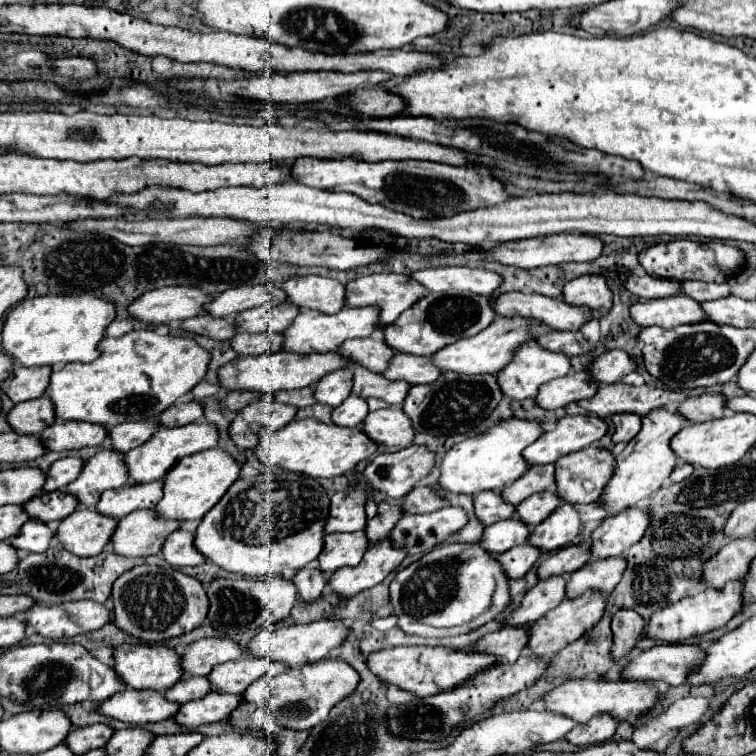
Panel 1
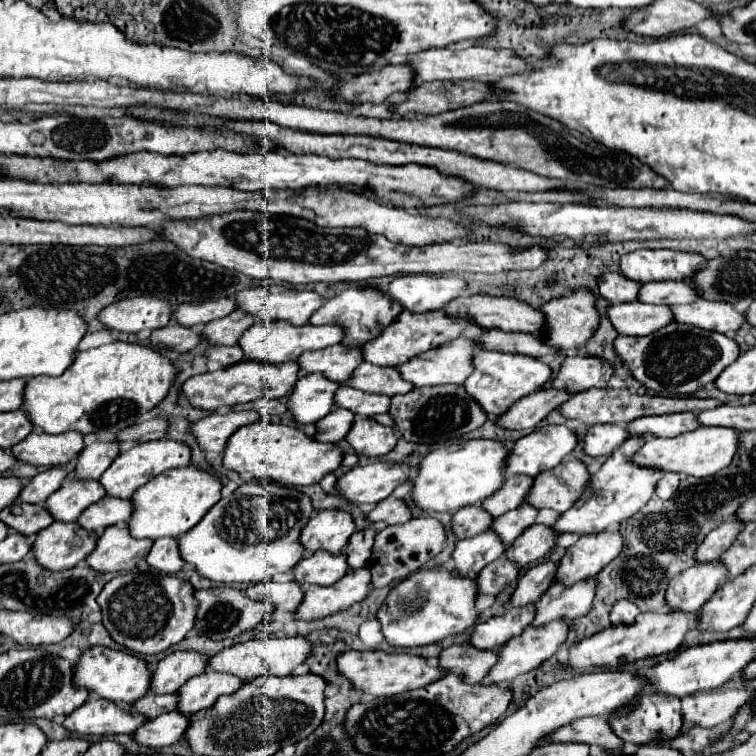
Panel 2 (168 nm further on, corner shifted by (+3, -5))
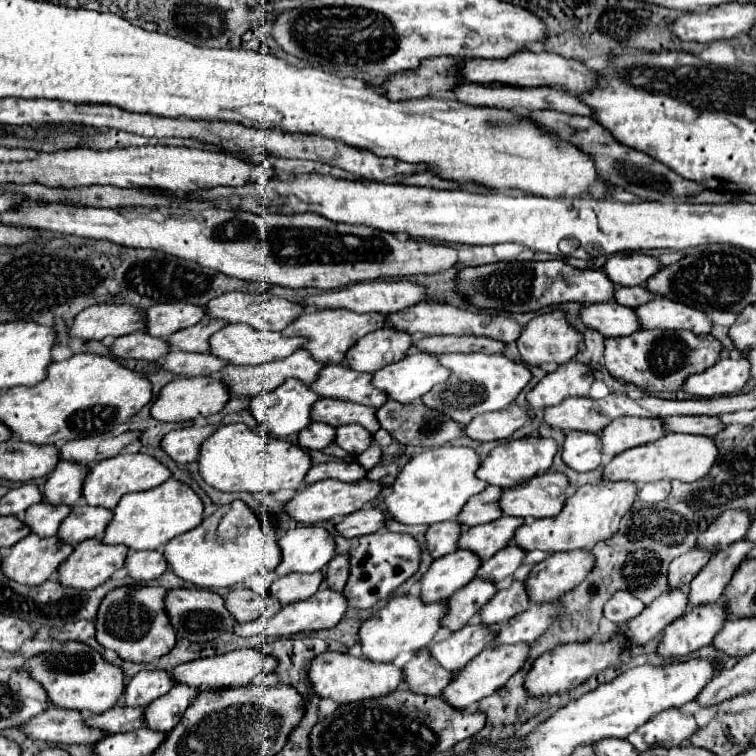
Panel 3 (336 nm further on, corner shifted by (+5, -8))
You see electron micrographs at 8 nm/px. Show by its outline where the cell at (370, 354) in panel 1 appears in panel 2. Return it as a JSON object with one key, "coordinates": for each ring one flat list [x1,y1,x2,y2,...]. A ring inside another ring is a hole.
{"coordinates":[[331,345,319,351,305,351,297,357,299,375,321,373,331,381,345,381,353,367,363,361,361,349,347,349,345,345]]}

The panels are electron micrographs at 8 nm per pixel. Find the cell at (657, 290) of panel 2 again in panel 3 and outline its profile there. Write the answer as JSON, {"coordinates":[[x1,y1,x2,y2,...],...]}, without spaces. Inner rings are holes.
{"coordinates":[[623,286,619,290,615,290,615,300,623,306,629,306,629,308,635,308,635,306,643,306,643,302,651,300,651,298,657,298,659,294,651,294,651,290,647,290,645,286]]}

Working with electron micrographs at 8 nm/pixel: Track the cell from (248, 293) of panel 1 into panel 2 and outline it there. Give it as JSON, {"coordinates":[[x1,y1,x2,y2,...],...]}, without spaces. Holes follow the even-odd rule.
{"coordinates":[[209,299,201,303,183,303,173,311,173,321,183,327,201,327,213,319,221,319,235,311,237,305,231,299]]}

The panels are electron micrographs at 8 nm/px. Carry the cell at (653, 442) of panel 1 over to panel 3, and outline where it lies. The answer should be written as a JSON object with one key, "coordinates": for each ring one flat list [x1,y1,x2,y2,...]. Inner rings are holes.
{"coordinates":[[601,480,599,484,585,484,581,486,567,502,565,508,555,518,541,518,533,520,533,524,523,524,515,532,515,542,525,550,577,550,587,548,591,542,599,542,611,538,619,528,621,518,631,510,639,488,631,482,607,482]]}

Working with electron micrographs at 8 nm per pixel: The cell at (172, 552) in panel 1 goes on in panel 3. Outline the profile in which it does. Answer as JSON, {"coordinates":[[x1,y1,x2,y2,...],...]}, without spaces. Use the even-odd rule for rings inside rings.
{"coordinates":[[131,550,125,566,129,570,129,576,135,580,155,580,167,570,167,560,163,558,161,550]]}

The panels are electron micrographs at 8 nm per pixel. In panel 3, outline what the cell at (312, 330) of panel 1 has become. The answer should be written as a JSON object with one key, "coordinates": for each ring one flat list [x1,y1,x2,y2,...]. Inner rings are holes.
{"coordinates":[[227,324,223,330,211,336,211,354,235,364,235,366,255,366,255,364,243,364,243,362,275,362,291,356,295,350,303,348,307,340,305,338,287,338,281,332,263,332,263,330,251,330,251,326,239,326,239,324]]}

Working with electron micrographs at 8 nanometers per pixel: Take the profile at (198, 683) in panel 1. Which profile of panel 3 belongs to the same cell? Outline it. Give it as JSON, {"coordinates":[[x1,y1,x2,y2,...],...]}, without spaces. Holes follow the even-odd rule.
{"coordinates":[[115,706,103,714,87,714,87,724,93,728,103,728,111,734,127,732,143,726,143,706]]}

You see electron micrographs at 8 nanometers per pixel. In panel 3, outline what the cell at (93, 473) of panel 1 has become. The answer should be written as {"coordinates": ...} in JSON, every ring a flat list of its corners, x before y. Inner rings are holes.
{"coordinates":[[39,502,31,506,23,514,23,522,31,526,31,532,39,536,55,536,63,518,71,514,71,506,47,506,47,502]]}

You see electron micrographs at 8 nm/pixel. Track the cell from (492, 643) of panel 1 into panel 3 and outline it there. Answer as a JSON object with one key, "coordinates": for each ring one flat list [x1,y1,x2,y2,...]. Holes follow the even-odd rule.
{"coordinates":[[429,652,415,654,413,660,403,666,403,672,405,686,425,696,439,696,445,690,445,686,449,686,451,678,455,678,457,674,451,670,443,670,443,666,435,664]]}

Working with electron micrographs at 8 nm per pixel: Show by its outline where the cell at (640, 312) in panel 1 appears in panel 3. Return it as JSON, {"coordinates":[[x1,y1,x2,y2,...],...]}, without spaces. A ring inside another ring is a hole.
{"coordinates":[[603,302,603,304,591,304,581,310,581,320,601,332,605,338,611,336,627,336,633,334,639,328,639,318,635,318,635,312,627,306,619,306,617,302]]}

